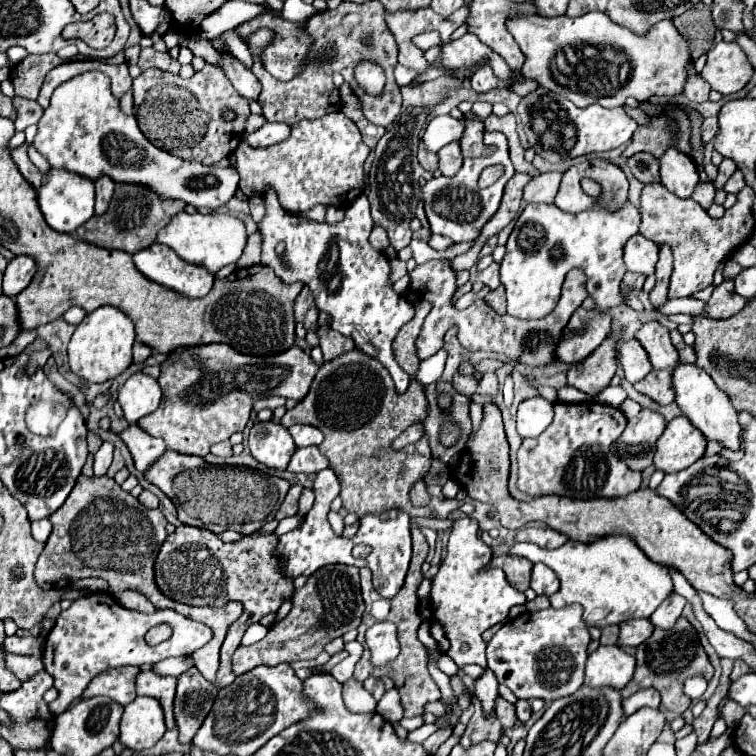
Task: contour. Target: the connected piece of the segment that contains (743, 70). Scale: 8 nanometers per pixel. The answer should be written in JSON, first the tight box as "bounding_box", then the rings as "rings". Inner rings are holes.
{"bounding_box":[701,42,753,96],"rings":[[[719,42],[707,52],[707,64],[701,76],[711,84],[713,90],[723,96],[739,92],[751,78],[753,66],[747,60],[747,54],[735,42]]]}

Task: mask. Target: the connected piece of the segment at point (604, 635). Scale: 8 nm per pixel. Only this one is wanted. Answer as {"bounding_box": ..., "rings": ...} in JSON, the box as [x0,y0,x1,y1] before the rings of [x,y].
{"bounding_box":[601,626,619,645],"rings":[[[607,626],[601,630],[601,645],[618,645],[619,626]]]}

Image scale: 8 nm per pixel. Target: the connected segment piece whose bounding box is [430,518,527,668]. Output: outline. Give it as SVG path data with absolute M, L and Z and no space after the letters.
M457 518L453 522L453 530L451 530L451 536L449 536L449 542L447 542L447 556L443 558L441 562L441 568L435 576L435 580L432 583L431 589L431 610L433 612L433 621L431 623L431 634L433 638L437 640L441 652L449 652L449 656L457 662L457 666L465 666L465 664L479 664L483 668L487 668L487 658L485 658L485 648L487 644L483 642L481 634L495 626L497 622L501 622L507 614L509 614L509 608L515 606L515 604L525 604L527 598L523 592L515 590L509 582L507 582L507 576L503 574L503 570L499 568L489 568L485 570L485 566L489 564L491 560L491 550L489 546L479 538L479 524L477 520L473 518Z

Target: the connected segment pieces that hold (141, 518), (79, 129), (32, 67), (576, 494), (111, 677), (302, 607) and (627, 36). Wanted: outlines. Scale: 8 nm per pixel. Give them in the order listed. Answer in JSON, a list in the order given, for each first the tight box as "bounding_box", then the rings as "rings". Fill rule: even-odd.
[{"bounding_box":[35,476,243,682],"rings":[[[79,476],[75,490],[71,490],[67,502],[63,504],[63,510],[51,514],[49,520],[53,524],[53,532],[35,564],[35,582],[41,588],[63,588],[73,580],[97,576],[109,582],[109,592],[113,596],[121,590],[133,588],[143,592],[155,608],[173,608],[187,618],[207,624],[213,630],[215,640],[197,650],[193,660],[195,668],[209,682],[215,680],[215,672],[219,668],[219,648],[225,640],[227,628],[241,616],[243,606],[239,602],[227,602],[223,608],[193,608],[167,598],[159,590],[155,584],[155,558],[159,554],[159,546],[163,546],[167,538],[167,520],[161,510],[147,510],[137,498],[121,490],[113,478]]]},{"bounding_box":[33,72,239,210],"rings":[[[101,72],[79,74],[53,92],[51,104],[39,120],[33,146],[57,170],[75,172],[91,180],[107,174],[115,182],[145,184],[161,198],[183,200],[195,208],[215,210],[225,206],[239,186],[239,174],[233,166],[221,168],[187,162],[155,148],[141,134],[137,120],[119,110],[119,102],[111,94],[109,78]]]},{"bounding_box":[13,54,63,100],"rings":[[[29,54],[23,62],[17,64],[17,68],[13,70],[13,86],[15,86],[15,96],[23,96],[23,98],[31,98],[35,100],[41,84],[45,82],[45,76],[63,60],[57,54]]]},{"bounding_box":[517,402,641,500],"rings":[[[555,402],[551,426],[537,438],[525,438],[517,452],[517,488],[531,498],[555,494],[579,500],[621,498],[639,490],[641,472],[631,470],[609,452],[609,446],[621,436],[625,426],[627,418],[613,406],[599,402]]]},{"bounding_box":[81,666,139,706],"rings":[[[125,666],[125,668],[113,668],[103,674],[97,674],[85,692],[81,694],[83,700],[93,698],[93,696],[107,696],[115,700],[121,706],[127,706],[129,702],[135,700],[135,676],[139,668],[135,666]]]},{"bounding_box":[233,564,365,676],"rings":[[[343,564],[323,566],[307,578],[303,588],[297,588],[293,592],[291,612],[283,620],[275,622],[265,638],[251,646],[238,647],[233,654],[233,672],[238,676],[253,670],[255,666],[276,666],[281,662],[313,660],[321,654],[327,642],[357,628],[361,624],[363,612],[365,606],[359,586],[359,568]]]},{"bounding_box":[507,12,691,108],"rings":[[[587,12],[579,18],[569,16],[555,16],[555,18],[543,18],[543,16],[513,16],[507,22],[509,32],[517,40],[519,48],[527,56],[521,72],[525,78],[535,78],[541,86],[547,86],[553,92],[559,92],[567,96],[575,106],[589,106],[589,104],[601,104],[605,108],[623,106],[627,96],[633,96],[635,100],[649,100],[651,96],[663,96],[663,94],[681,94],[683,84],[687,78],[687,62],[691,60],[687,42],[683,36],[675,30],[671,20],[661,20],[649,30],[647,36],[637,36],[629,32],[627,28],[611,22],[607,14],[603,12]]]}]

